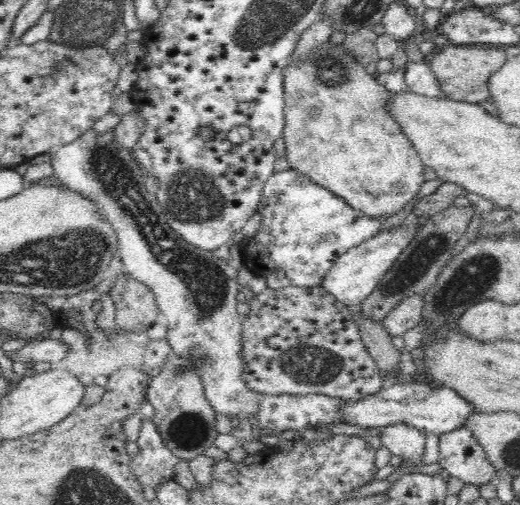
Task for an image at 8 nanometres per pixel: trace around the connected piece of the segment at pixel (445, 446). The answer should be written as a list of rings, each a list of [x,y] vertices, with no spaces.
[[[465,427],[439,435],[438,463],[464,484],[496,481],[496,468],[487,459],[485,449],[479,446],[475,435]]]

